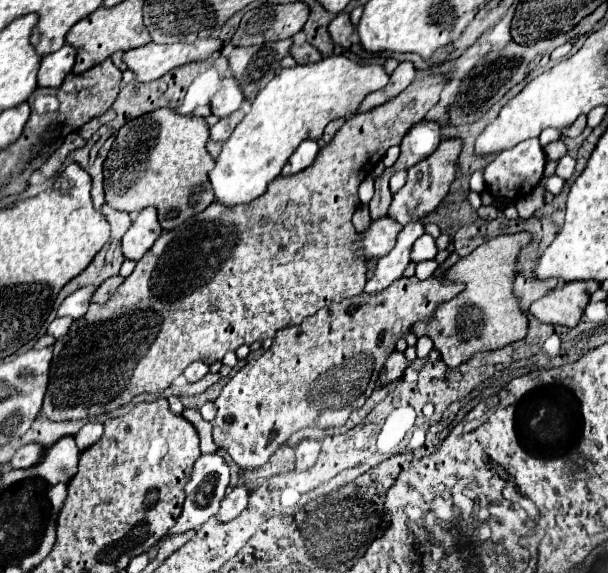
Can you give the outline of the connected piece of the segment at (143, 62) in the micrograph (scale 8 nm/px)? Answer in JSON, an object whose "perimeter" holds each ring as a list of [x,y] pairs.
{"perimeter":[[[204,38],[196,40],[192,44],[188,42],[176,42],[176,44],[146,44],[136,50],[124,52],[126,66],[136,74],[138,82],[152,82],[172,68],[178,68],[182,64],[194,62],[194,60],[206,60],[216,50],[220,50],[218,38]]]}

